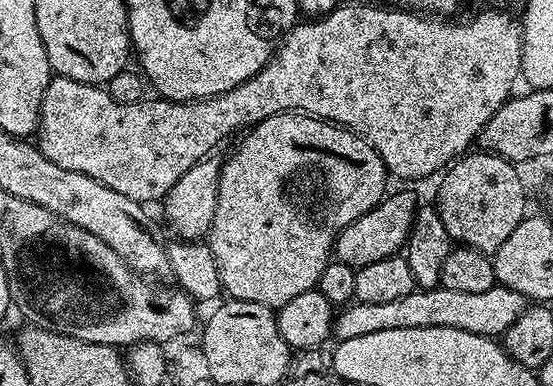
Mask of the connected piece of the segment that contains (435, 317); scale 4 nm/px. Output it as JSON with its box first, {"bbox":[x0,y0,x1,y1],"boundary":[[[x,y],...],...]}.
{"bbox":[333,285,529,343],"boundary":[[[443,285],[431,290],[416,288],[409,296],[397,296],[397,300],[388,300],[386,304],[365,304],[354,301],[340,309],[333,318],[333,338],[336,343],[353,340],[356,336],[370,336],[373,332],[385,332],[385,328],[461,328],[463,332],[473,332],[477,336],[498,339],[517,321],[517,316],[526,312],[529,300],[513,288],[495,285],[486,292],[453,292],[453,288]]]}

